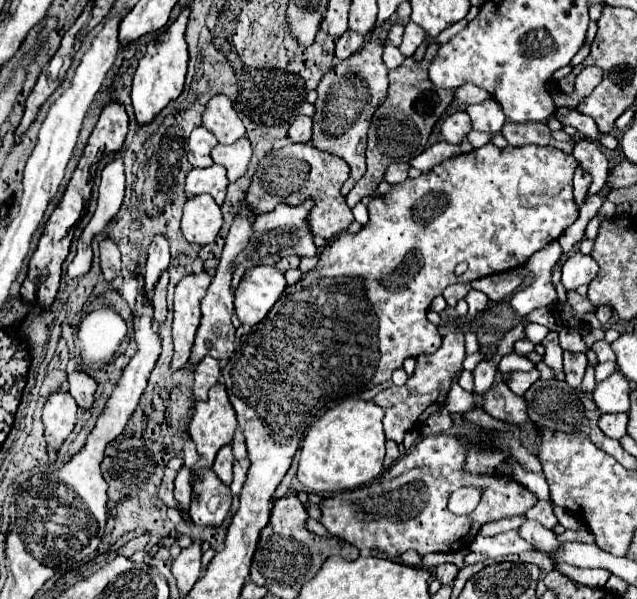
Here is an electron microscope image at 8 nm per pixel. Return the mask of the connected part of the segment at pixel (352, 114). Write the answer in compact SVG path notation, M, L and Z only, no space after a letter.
M368 41L350 59L338 63L318 85L318 101L314 113L314 135L312 145L342 157L350 165L350 177L342 185L342 193L348 195L350 189L366 173L366 131L376 107L386 99L388 91L388 69L382 63L384 41Z

